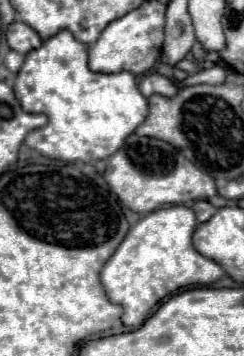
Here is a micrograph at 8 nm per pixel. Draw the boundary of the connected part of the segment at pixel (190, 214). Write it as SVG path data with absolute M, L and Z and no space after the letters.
M172 205L172 207L164 207L164 209L158 209L158 211L152 211L148 213L146 217L142 217L134 227L130 227L128 235L124 237L124 241L120 243L120 247L114 251L114 255L108 259L108 263L104 265L102 273L100 273L100 279L102 279L102 285L106 289L106 295L112 303L118 303L122 305L124 309L124 315L122 315L122 323L126 327L134 327L138 329L144 319L150 315L152 307L162 301L166 295L182 289L182 287L188 287L188 285L210 285L214 281L218 281L224 271L218 263L214 263L212 259L200 255L194 245L192 245L192 233L196 229L196 215L190 207L186 205Z

